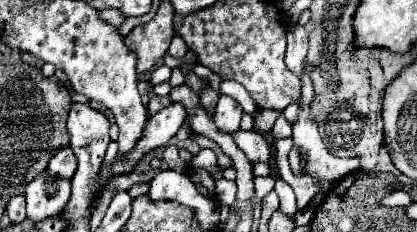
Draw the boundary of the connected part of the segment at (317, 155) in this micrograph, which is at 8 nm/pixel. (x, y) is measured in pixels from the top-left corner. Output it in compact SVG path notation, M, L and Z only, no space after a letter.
M304 65L304 71L302 71L302 97L300 97L300 113L294 121L294 143L300 147L300 153L306 155L306 167L304 167L304 173L308 175L314 175L318 179L322 179L320 183L320 191L328 191L330 189L330 181L332 179L340 179L352 171L358 169L358 161L356 159L338 159L334 155L330 155L330 151L324 147L322 143L322 137L318 133L318 125L310 113L310 107L312 107L312 101L314 101L314 87L312 87L312 79L310 79L310 67Z

